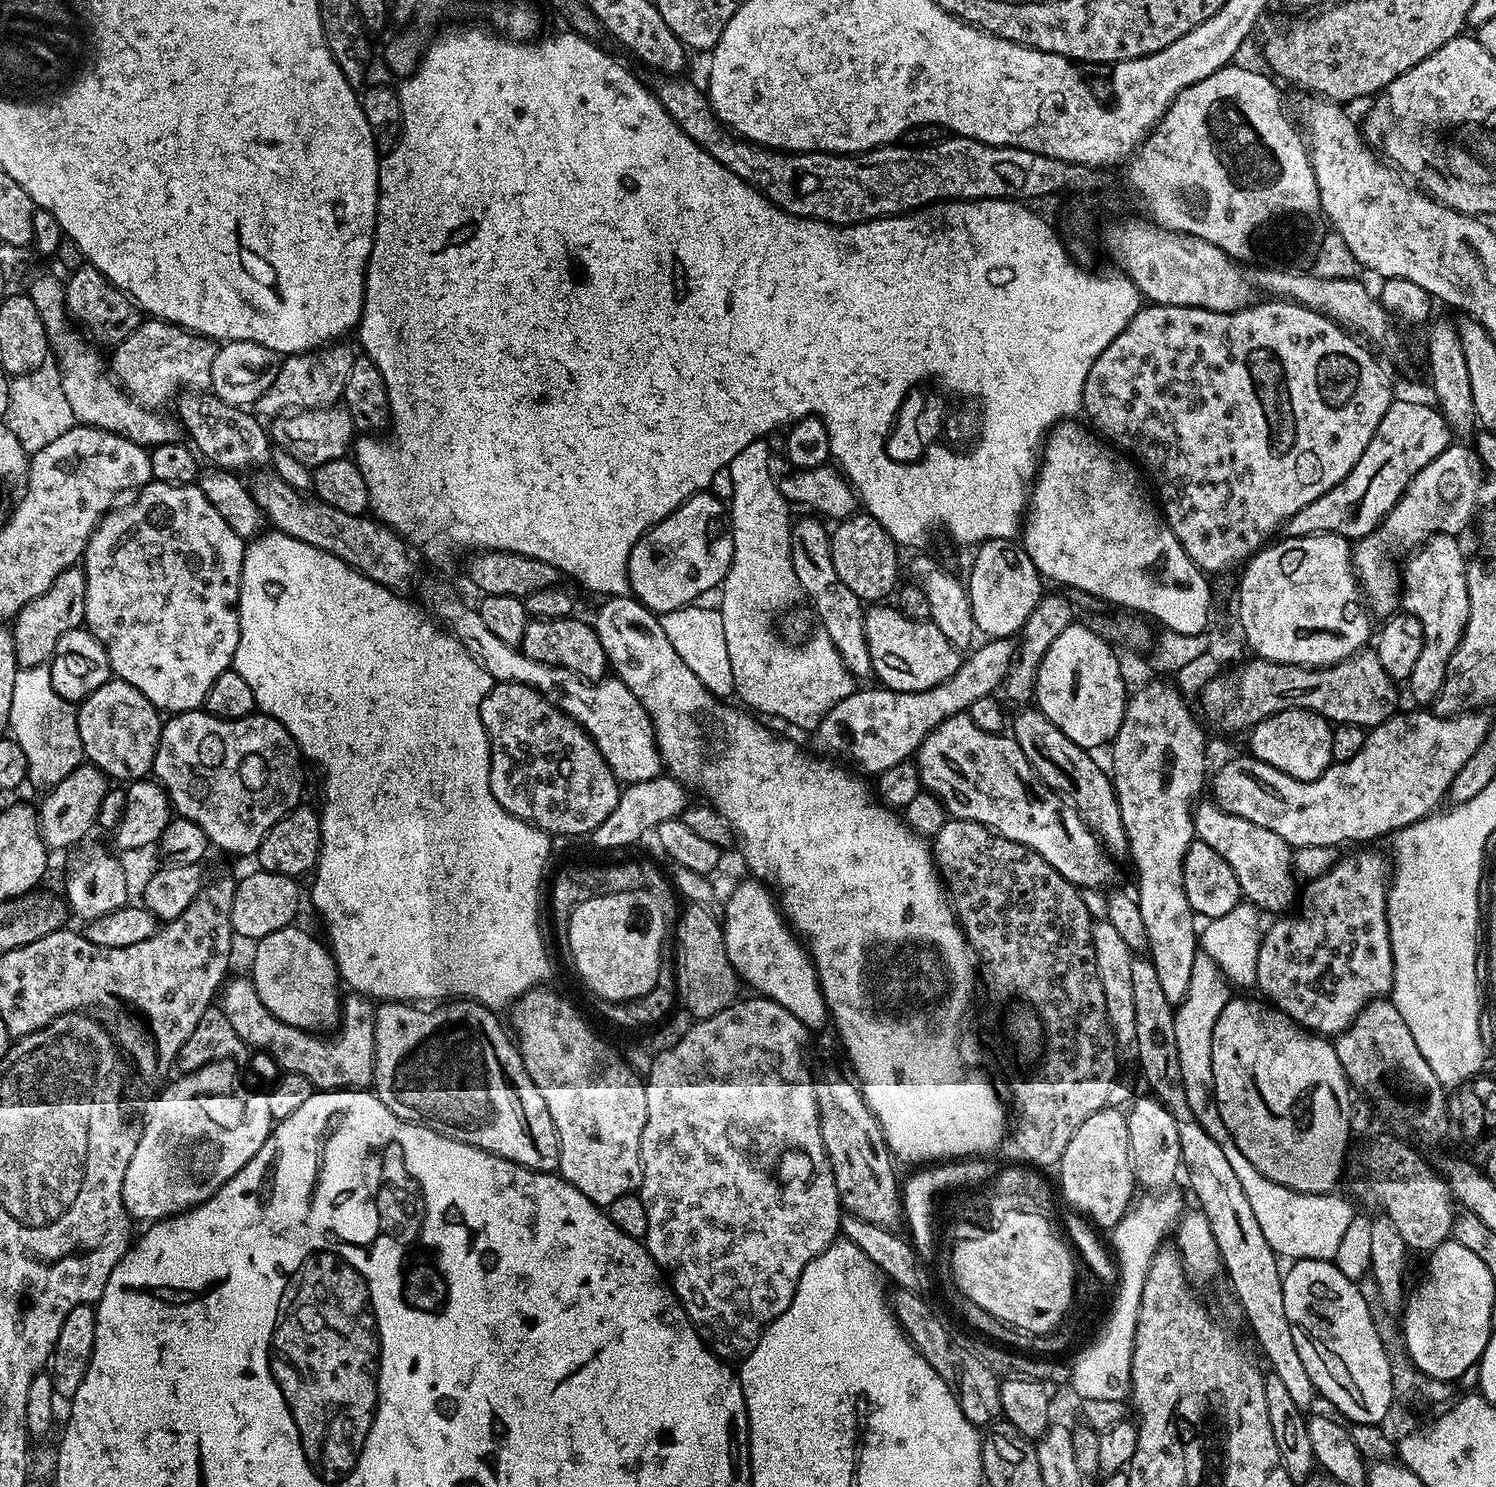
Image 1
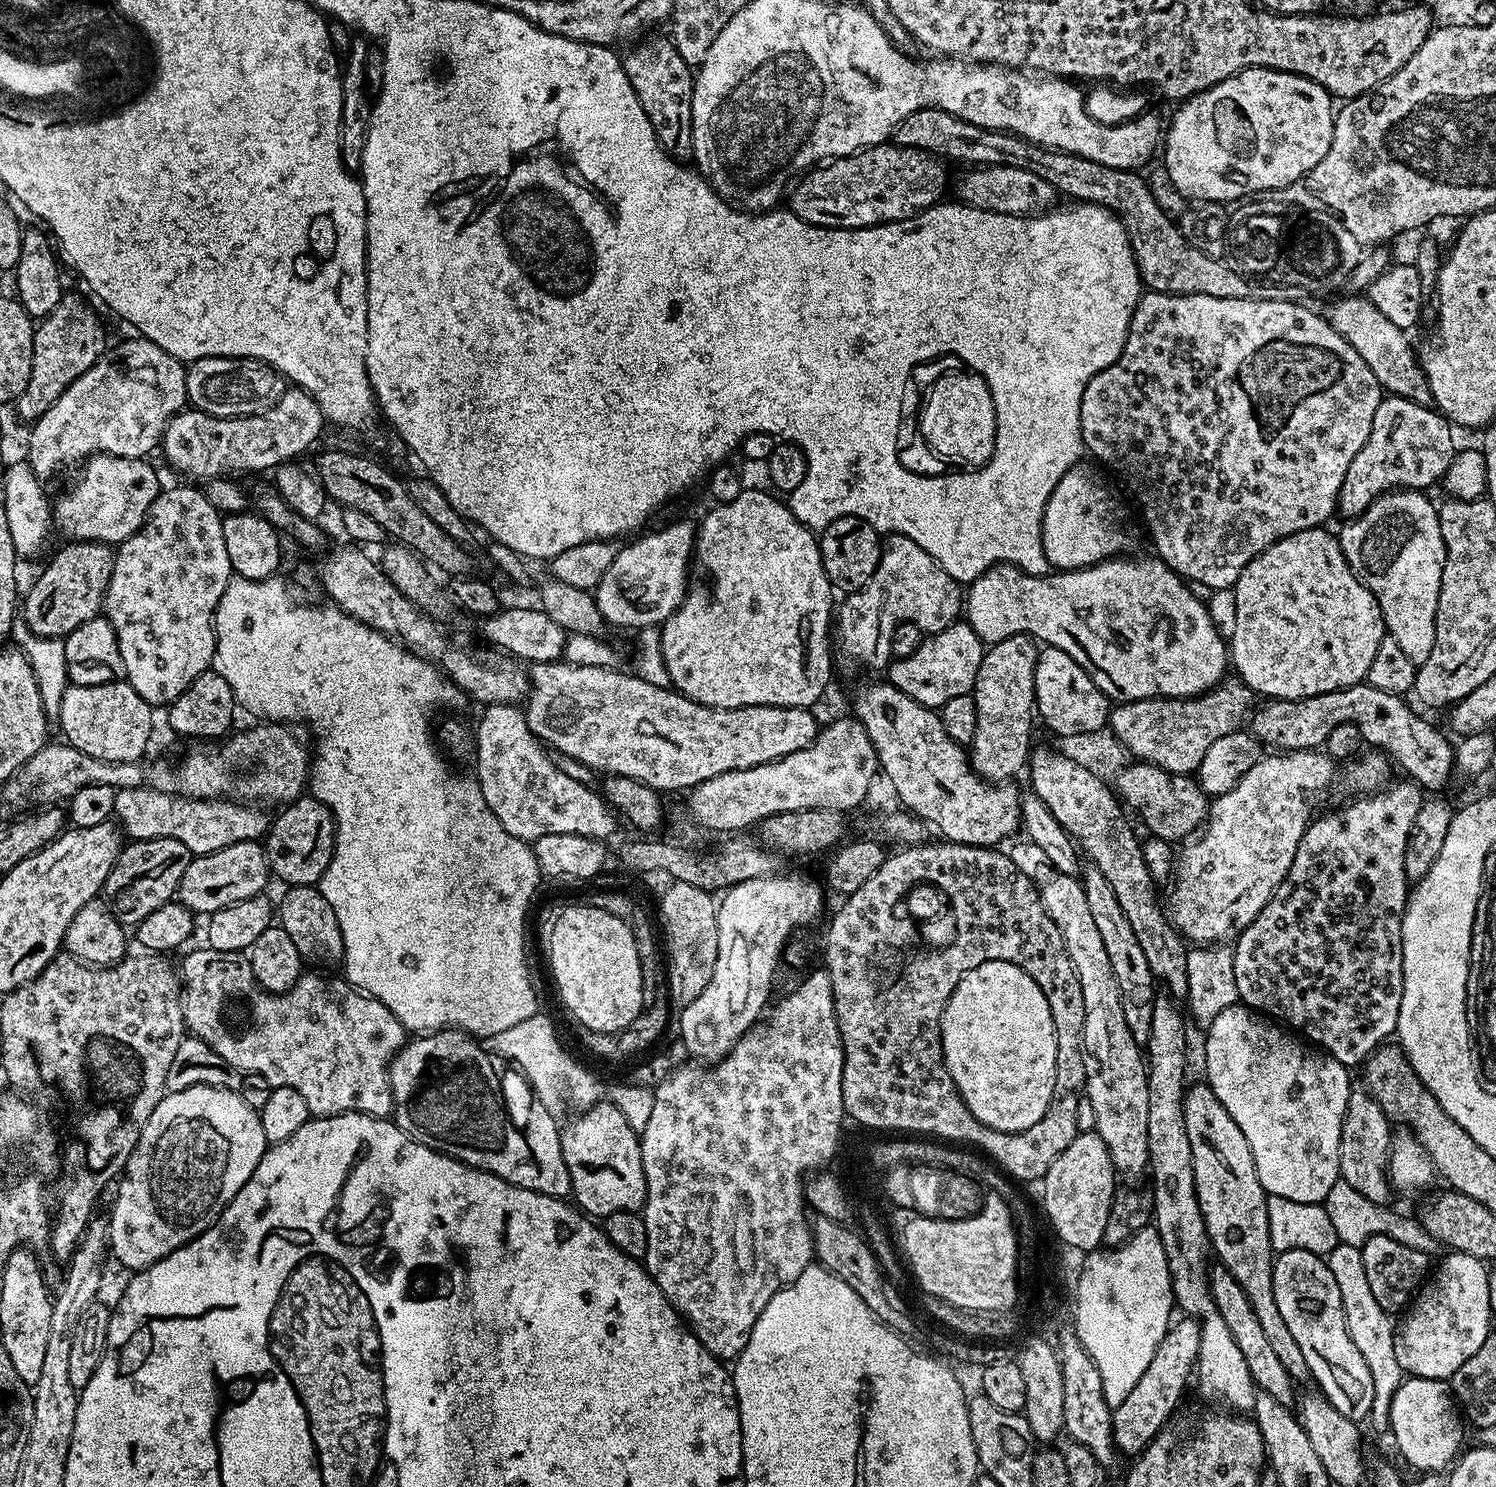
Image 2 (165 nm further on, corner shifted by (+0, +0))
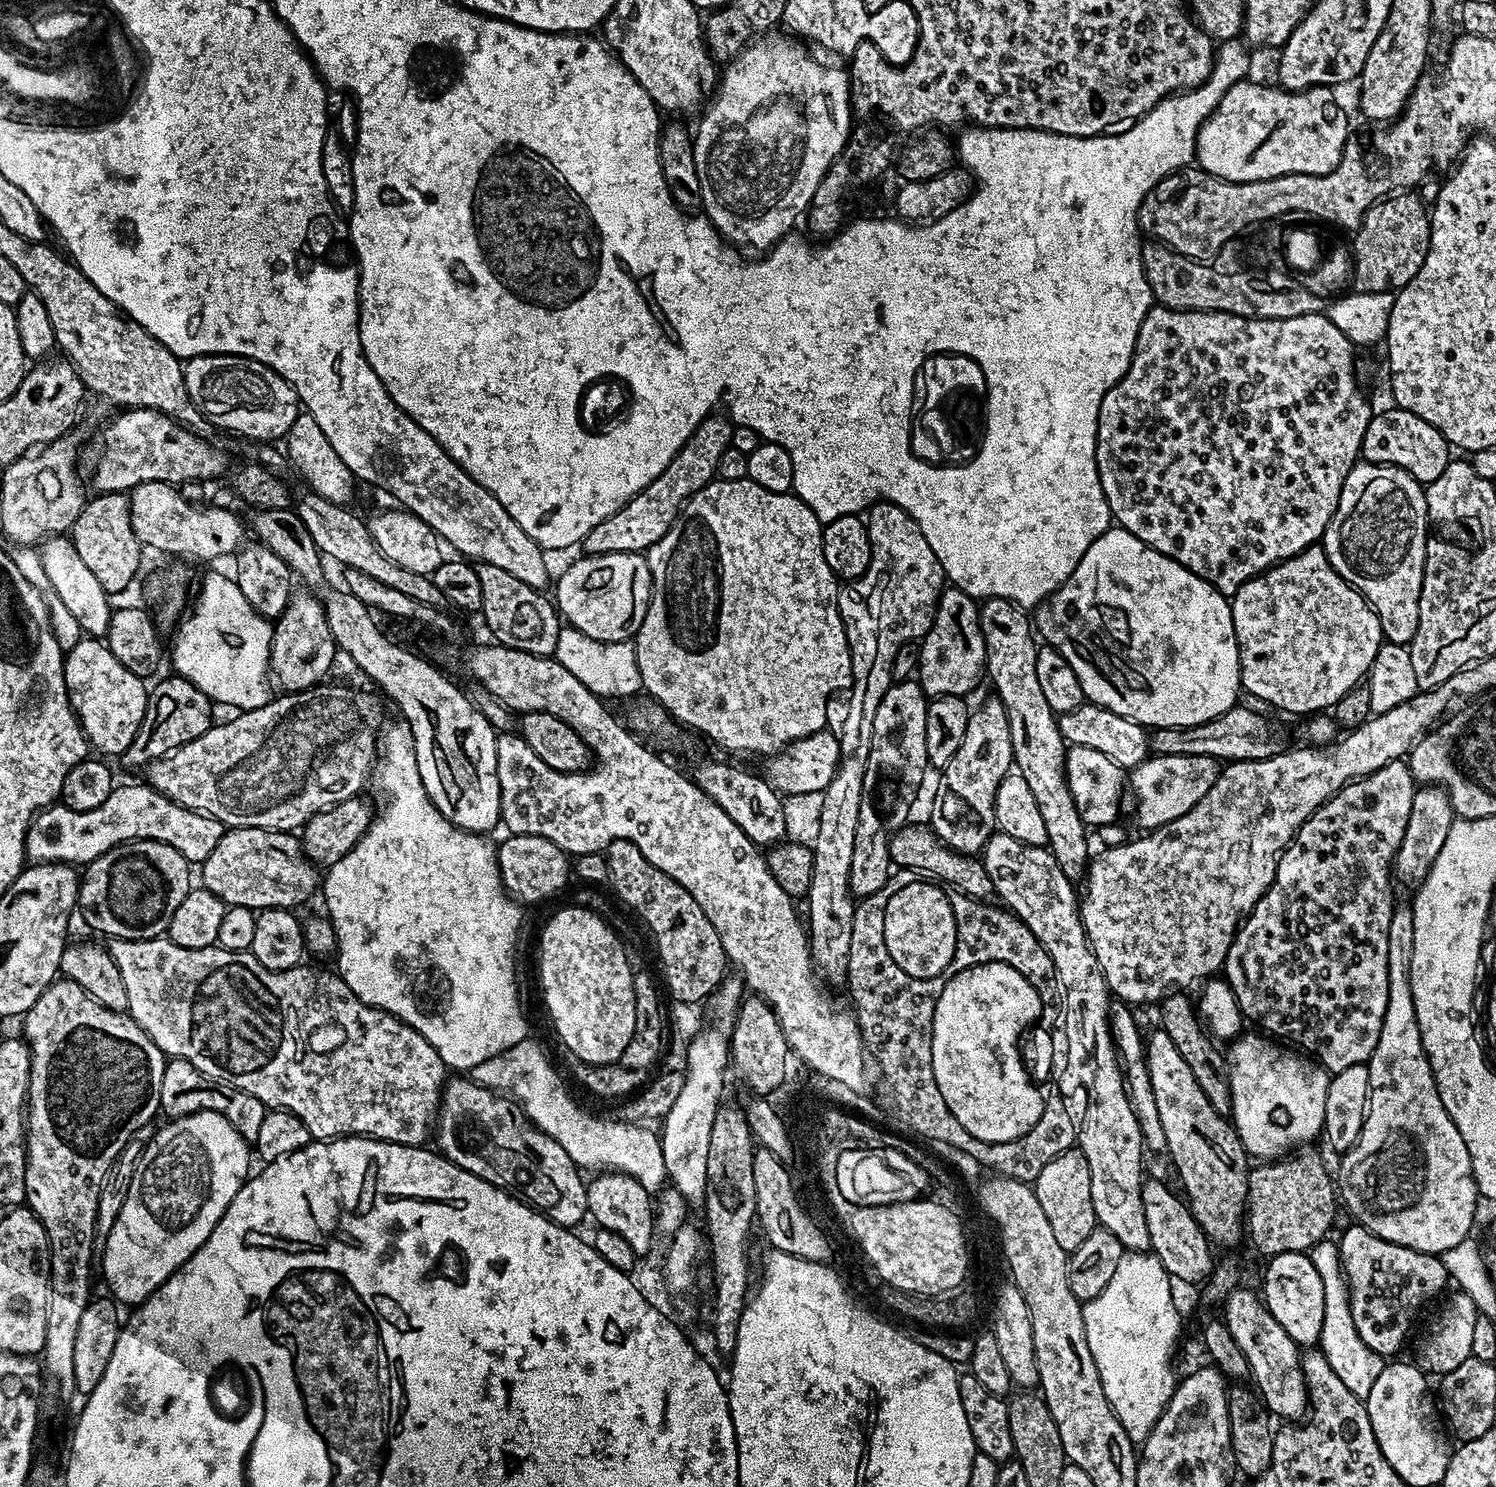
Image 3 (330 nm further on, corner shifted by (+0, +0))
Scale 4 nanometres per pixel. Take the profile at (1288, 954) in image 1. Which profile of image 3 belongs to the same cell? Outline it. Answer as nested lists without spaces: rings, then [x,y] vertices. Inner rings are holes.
[[[1395,760],[1382,766],[1382,770],[1374,770],[1374,774],[1345,784],[1341,792],[1332,795],[1297,830],[1296,837],[1281,854],[1274,882],[1266,890],[1264,897],[1253,906],[1244,923],[1240,925],[1224,959],[1223,979],[1227,980],[1228,985],[1234,990],[1234,998],[1238,998],[1238,1006],[1245,1017],[1249,1021],[1257,1020],[1261,1024],[1259,1027],[1265,1033],[1271,1034],[1281,1041],[1291,1042],[1297,1049],[1303,1050],[1309,1057],[1315,1058],[1330,1074],[1341,1072],[1350,1066],[1367,1064],[1368,1059],[1374,1054],[1374,1046],[1378,1046],[1378,1034],[1382,1034],[1382,1018],[1386,1018],[1386,994],[1388,993],[1386,937],[1390,934],[1390,918],[1394,907],[1392,871],[1396,855],[1402,846],[1402,838],[1406,834],[1406,821],[1410,818],[1410,806],[1414,802],[1417,787],[1418,781],[1412,777],[1407,763],[1404,760]]]

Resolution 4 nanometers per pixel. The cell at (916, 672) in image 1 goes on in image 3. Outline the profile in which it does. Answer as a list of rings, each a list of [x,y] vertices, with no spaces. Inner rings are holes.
[[[951,586],[940,593],[930,630],[919,641],[920,666],[918,681],[928,698],[938,696],[967,697],[985,675],[986,646],[980,629],[977,601],[962,590]]]

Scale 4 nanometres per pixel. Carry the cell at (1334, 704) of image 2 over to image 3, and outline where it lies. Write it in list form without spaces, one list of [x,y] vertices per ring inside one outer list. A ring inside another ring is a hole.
[[[1237,706],[1218,718],[1189,728],[1151,729],[1148,747],[1158,756],[1213,756],[1217,762],[1234,760],[1265,760],[1289,747],[1288,732],[1280,724],[1267,720],[1252,708]]]

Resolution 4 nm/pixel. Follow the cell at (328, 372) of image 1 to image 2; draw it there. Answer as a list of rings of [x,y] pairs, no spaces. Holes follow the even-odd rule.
[[[292,386],[280,395],[273,408],[253,416],[211,416],[199,410],[177,412],[164,431],[162,453],[170,467],[188,476],[211,478],[240,474],[236,472],[264,472],[300,458],[323,428],[326,421],[316,399]]]

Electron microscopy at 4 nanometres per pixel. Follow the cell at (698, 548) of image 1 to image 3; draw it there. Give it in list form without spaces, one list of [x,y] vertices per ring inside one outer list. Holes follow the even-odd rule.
[[[631,552],[605,556],[584,554],[581,557],[556,580],[554,603],[557,613],[571,627],[598,642],[631,641],[642,626],[642,618],[646,618],[652,593],[647,555]]]

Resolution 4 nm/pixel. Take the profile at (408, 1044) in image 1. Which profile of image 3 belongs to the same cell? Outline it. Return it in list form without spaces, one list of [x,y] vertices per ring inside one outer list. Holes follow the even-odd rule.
[[[471,1078],[449,1079],[440,1093],[440,1103],[436,1109],[434,1121],[435,1147],[450,1162],[462,1166],[462,1170],[470,1170],[470,1174],[478,1174],[486,1182],[505,1190],[515,1190],[527,1203],[537,1210],[543,1210],[548,1219],[563,1228],[575,1229],[576,1224],[586,1220],[588,1216],[588,1184],[583,1180],[581,1169],[576,1163],[554,1142],[540,1130],[532,1133],[524,1140],[524,1132],[518,1121],[512,1117],[513,1105],[497,1093],[491,1092],[475,1084]]]

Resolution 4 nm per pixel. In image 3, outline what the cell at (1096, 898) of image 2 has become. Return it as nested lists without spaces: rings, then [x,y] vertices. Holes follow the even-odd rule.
[[[988,598],[983,603],[979,605],[979,610],[980,629],[986,646],[986,676],[992,679],[996,687],[995,699],[1002,702],[1010,722],[1015,771],[1026,778],[1034,799],[1038,801],[1038,810],[1042,810],[1042,822],[1046,825],[1047,847],[1058,862],[1062,874],[1066,874],[1070,881],[1083,881],[1090,863],[1089,829],[1078,814],[1078,806],[1074,806],[1068,775],[1064,773],[1066,745],[1060,733],[1058,713],[1050,706],[1050,702],[1046,702],[1042,685],[1038,682],[1038,640],[1033,625],[1029,617],[1028,620],[1024,617],[1027,616],[1025,609],[1010,600]]]

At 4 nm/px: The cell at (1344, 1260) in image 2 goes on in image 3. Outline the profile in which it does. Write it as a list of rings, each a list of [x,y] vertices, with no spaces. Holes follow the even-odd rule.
[[[1325,1238],[1310,1249],[1314,1270],[1322,1278],[1322,1330],[1318,1341],[1319,1351],[1324,1353],[1326,1362],[1334,1369],[1334,1374],[1342,1378],[1342,1383],[1362,1401],[1367,1401],[1370,1389],[1378,1374],[1382,1374],[1385,1357],[1374,1354],[1362,1338],[1358,1338],[1358,1326],[1354,1326],[1354,1316],[1350,1314],[1348,1283],[1344,1280],[1344,1268],[1340,1265],[1340,1246],[1335,1239]]]

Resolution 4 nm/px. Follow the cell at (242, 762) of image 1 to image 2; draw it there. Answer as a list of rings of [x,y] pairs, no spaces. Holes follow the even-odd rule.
[[[151,786],[119,789],[114,802],[114,816],[125,837],[132,840],[174,838],[182,842],[182,846],[186,846],[186,850],[193,856],[205,856],[217,852],[226,846],[234,846],[234,842],[250,842],[267,837],[270,816],[267,816],[263,810],[265,811],[263,807],[235,800],[192,800],[189,796],[177,796]]]

